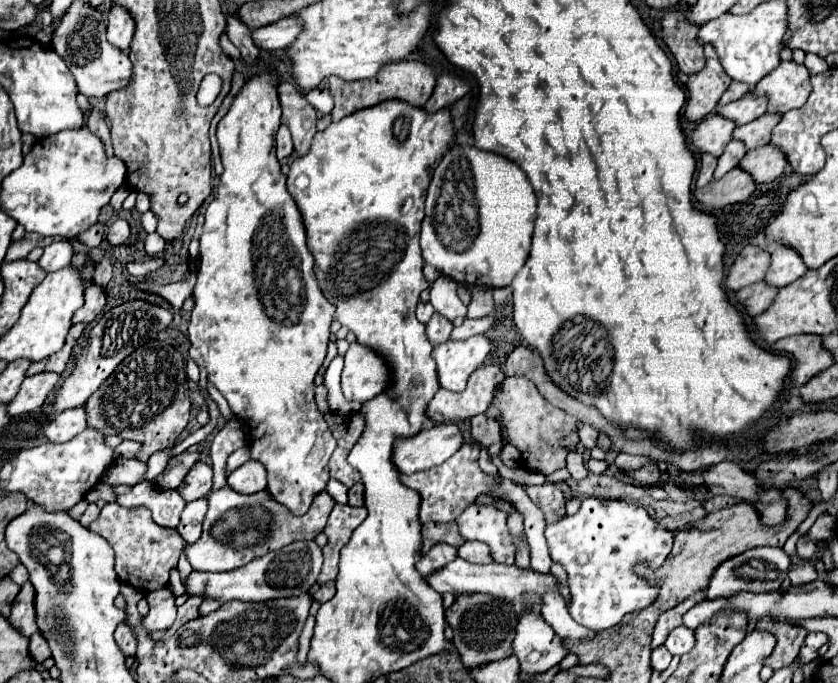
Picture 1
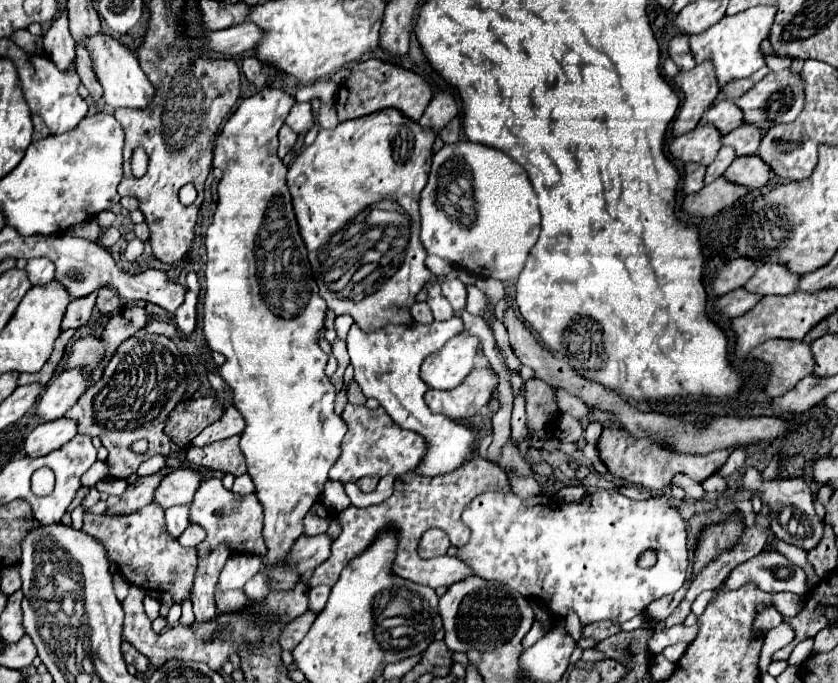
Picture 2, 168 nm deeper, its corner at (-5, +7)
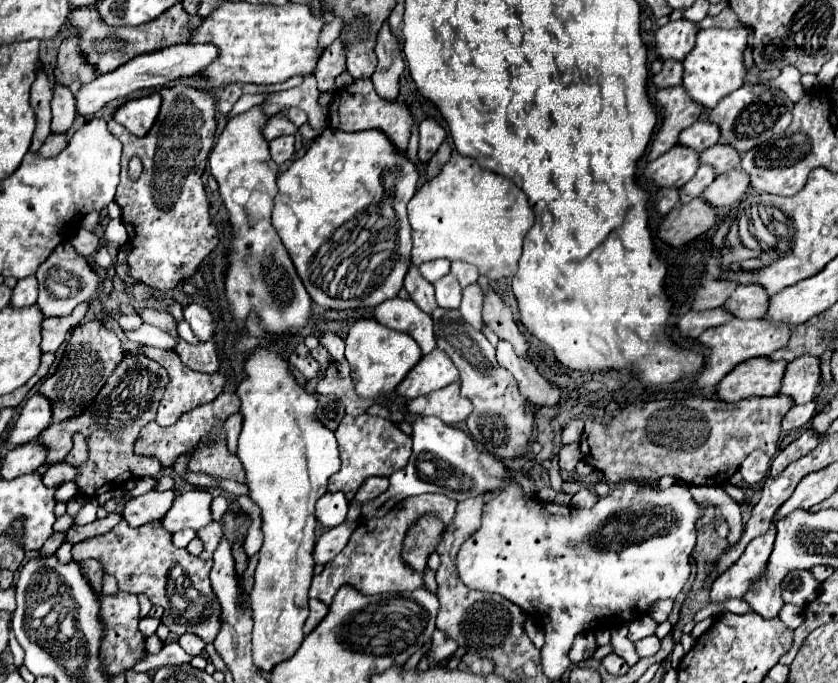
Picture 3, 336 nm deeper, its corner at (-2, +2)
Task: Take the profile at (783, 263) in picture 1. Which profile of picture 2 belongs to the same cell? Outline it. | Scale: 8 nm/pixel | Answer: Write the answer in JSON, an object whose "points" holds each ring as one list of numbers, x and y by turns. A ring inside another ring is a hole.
{"points":[[765,262,757,268,755,276,745,284,749,292,755,294,791,294,797,290,801,274,795,274,787,264]]}

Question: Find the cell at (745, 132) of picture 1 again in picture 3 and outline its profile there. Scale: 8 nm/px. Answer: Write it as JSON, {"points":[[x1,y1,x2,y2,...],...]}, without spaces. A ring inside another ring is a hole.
{"points":[[716,143,714,147,700,153,700,163,710,165,716,175,722,175,740,165,740,153,736,153,734,149,728,149,726,145]]}

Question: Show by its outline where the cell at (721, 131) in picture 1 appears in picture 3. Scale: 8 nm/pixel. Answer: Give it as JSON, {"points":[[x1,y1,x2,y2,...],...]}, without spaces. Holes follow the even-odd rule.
{"points":[[676,145,656,161,648,163,644,177,658,187,682,187,684,183,688,183,688,179,694,177,698,167,698,153,688,147]]}

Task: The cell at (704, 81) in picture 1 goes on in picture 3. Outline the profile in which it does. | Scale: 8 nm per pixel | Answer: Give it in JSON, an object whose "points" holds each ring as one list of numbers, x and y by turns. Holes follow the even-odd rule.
{"points":[[682,85,672,89,660,89,656,93,656,105,662,109,662,125,652,141,648,161,654,161,656,157,664,155,670,147,674,147,680,131,698,121,704,111,700,109,700,105,692,103,692,99,684,93]]}

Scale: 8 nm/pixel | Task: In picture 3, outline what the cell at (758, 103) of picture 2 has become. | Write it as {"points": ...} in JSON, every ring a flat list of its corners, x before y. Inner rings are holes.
{"points":[[744,83,740,89,718,101,718,105,708,113,708,121,718,125,720,143,734,147,738,153,746,153,754,145,768,141,768,137,784,133,784,129,792,121,792,107,794,103,780,89,762,87,760,83]]}

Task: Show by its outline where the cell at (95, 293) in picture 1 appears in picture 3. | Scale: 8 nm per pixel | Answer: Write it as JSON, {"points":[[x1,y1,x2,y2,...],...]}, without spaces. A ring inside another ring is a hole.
{"points":[[80,303,70,315,66,317,50,317,50,319,44,319,40,329,42,329,42,353,54,353,66,339,66,333,76,327,82,319,84,319,84,313,88,309,88,303]]}

